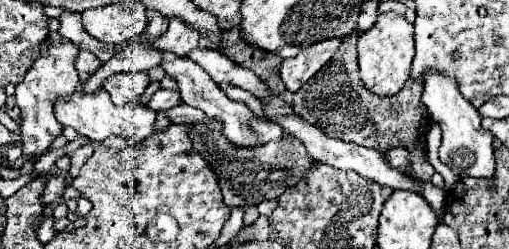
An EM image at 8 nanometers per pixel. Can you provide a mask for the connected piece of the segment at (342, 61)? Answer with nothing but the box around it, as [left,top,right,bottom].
[292,28,434,182]

